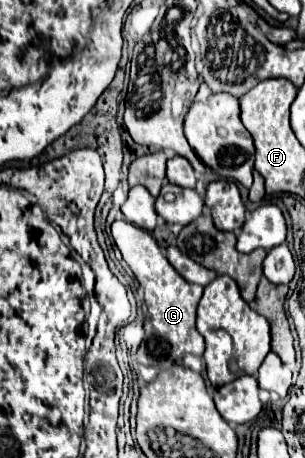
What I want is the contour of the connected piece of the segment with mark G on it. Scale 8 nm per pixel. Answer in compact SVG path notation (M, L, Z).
M116 220L112 224L112 238L124 258L124 262L134 272L138 284L144 288L146 318L144 318L144 340L136 352L136 360L144 366L166 368L170 360L182 360L184 354L202 356L204 338L196 330L196 308L202 298L202 288L186 282L166 260L162 250L150 232L126 222Z

